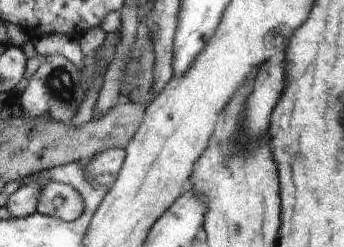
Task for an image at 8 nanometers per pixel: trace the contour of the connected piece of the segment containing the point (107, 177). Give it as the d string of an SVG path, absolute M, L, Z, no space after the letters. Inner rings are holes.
M107 148L95 154L87 166L88 183L93 186L107 186L110 188L117 180L125 164L126 150L123 148Z

